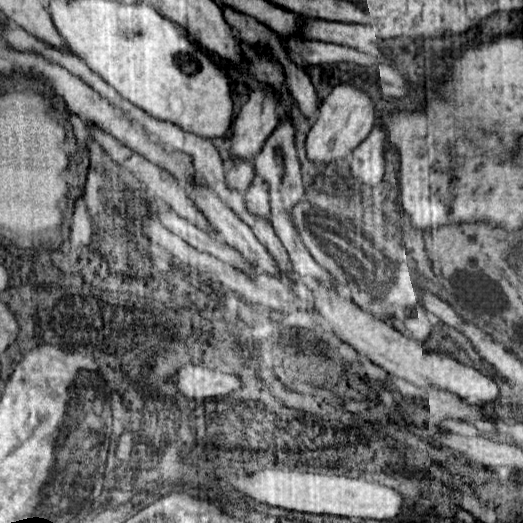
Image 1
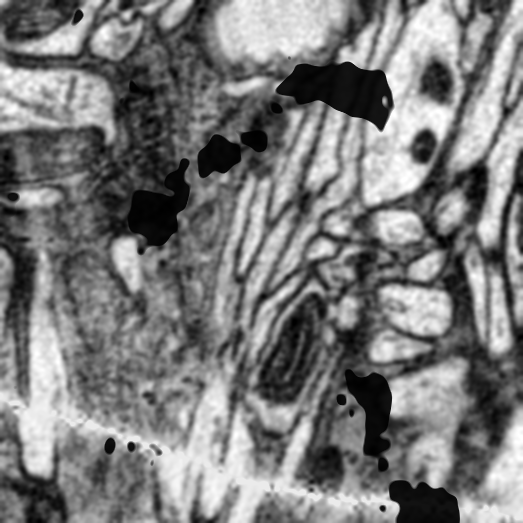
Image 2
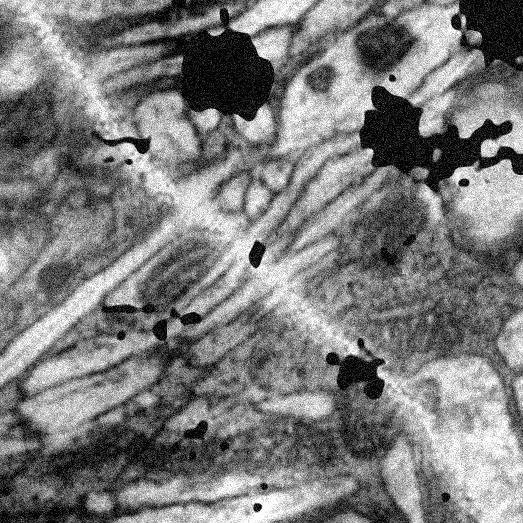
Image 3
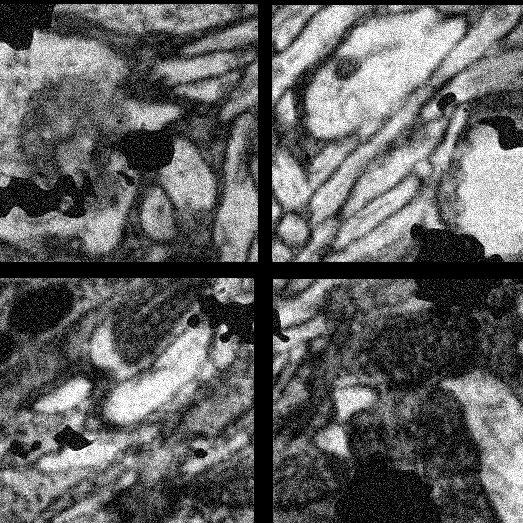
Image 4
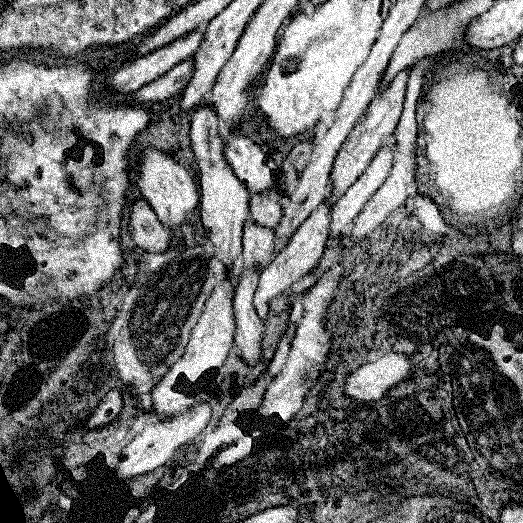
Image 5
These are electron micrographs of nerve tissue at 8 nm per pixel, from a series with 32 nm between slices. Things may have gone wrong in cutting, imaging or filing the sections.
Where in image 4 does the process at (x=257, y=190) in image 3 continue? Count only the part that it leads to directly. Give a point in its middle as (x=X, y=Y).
(x=278, y=256)

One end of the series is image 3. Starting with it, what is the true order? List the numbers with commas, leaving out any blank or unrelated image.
3, 2, 1, 4, 5

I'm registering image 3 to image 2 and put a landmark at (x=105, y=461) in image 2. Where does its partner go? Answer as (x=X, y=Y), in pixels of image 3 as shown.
(x=115, y=466)

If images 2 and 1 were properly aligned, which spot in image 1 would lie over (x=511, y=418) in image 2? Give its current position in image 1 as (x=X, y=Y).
(x=480, y=98)

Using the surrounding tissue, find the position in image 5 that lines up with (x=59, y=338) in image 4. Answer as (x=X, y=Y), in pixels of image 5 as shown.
(x=82, y=356)

